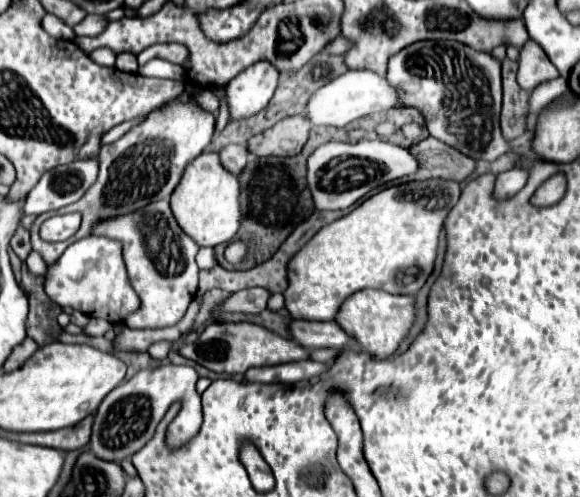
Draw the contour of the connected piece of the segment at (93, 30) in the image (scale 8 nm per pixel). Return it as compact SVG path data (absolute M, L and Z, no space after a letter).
M85 16L85 20L81 20L77 26L73 26L73 32L77 36L95 36L99 32L103 32L103 28L107 26L107 20L103 16Z

